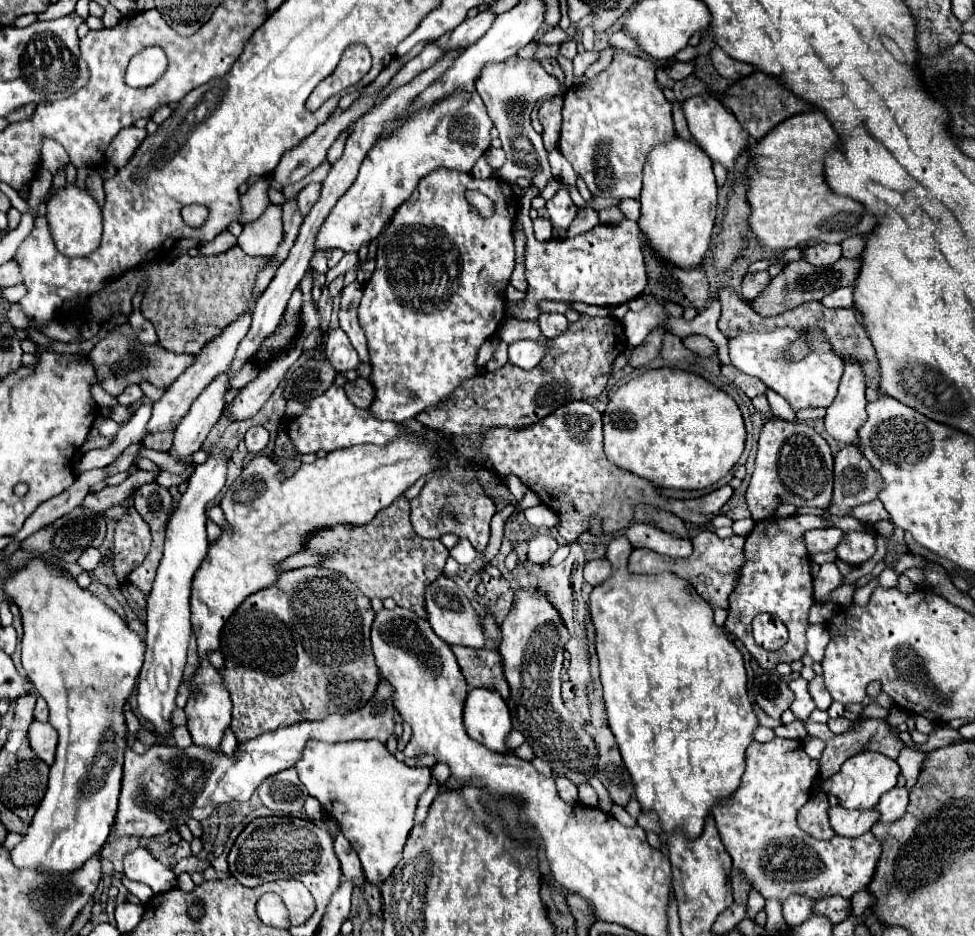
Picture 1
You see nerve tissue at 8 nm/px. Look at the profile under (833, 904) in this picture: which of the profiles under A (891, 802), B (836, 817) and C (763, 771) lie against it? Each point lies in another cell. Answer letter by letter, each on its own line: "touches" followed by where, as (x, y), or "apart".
A: apart
B: apart
C: touches (833, 894)

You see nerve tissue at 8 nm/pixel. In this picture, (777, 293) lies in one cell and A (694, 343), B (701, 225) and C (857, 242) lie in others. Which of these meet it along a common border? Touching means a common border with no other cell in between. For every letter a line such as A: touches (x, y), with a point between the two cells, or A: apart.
A: apart
B: apart
C: touches (851, 257)

